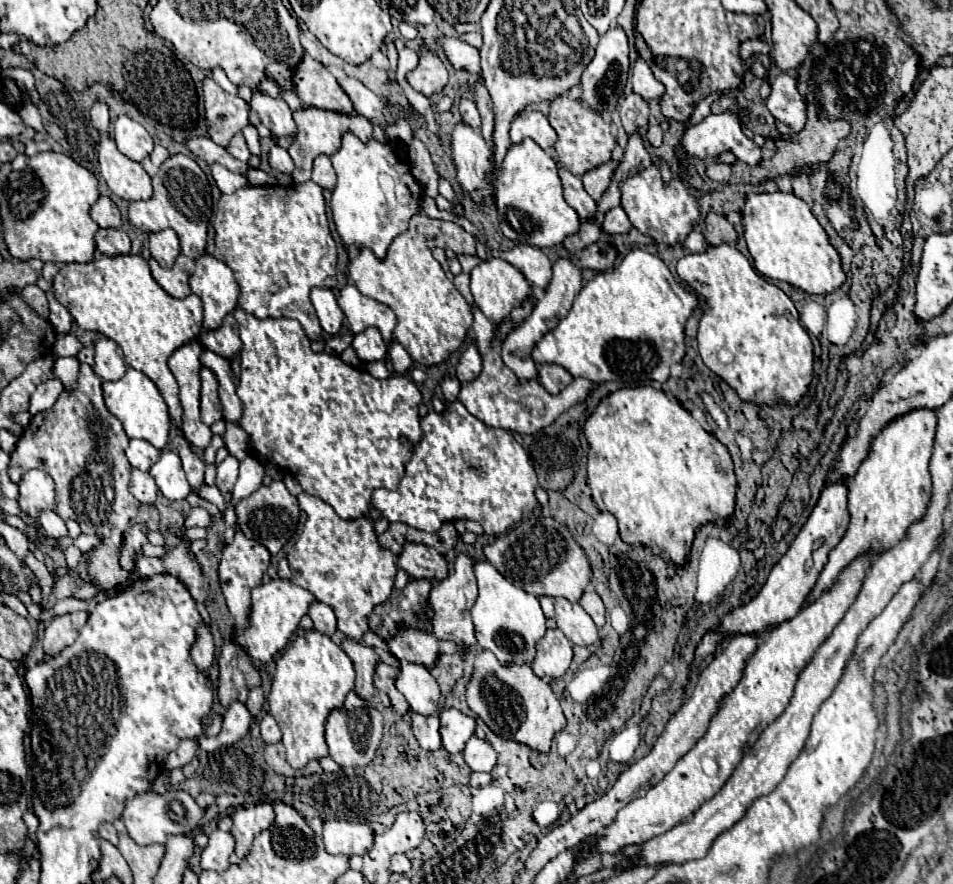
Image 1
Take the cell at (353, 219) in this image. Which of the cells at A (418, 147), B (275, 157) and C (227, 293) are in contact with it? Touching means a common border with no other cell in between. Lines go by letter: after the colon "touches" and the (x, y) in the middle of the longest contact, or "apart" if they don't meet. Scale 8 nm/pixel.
A: touches (413, 175)
B: apart
C: apart

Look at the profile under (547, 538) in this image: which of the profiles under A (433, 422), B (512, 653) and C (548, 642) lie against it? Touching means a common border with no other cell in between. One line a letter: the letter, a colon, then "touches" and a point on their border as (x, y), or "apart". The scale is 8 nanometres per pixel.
A: touches (513, 527)
B: touches (510, 580)
C: apart

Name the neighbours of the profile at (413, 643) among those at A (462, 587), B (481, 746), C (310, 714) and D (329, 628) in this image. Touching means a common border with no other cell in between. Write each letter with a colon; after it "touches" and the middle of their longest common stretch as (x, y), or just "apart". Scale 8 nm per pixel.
A: touches (435, 636)
B: apart
C: apart
D: apart

